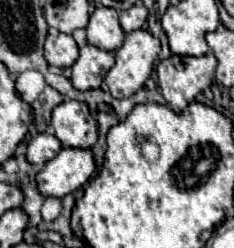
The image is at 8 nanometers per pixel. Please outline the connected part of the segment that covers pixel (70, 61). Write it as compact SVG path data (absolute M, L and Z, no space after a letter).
M50 29L44 45L44 55L46 55L46 61L54 67L60 67L60 69L72 67L78 59L78 45L72 39L72 35Z

